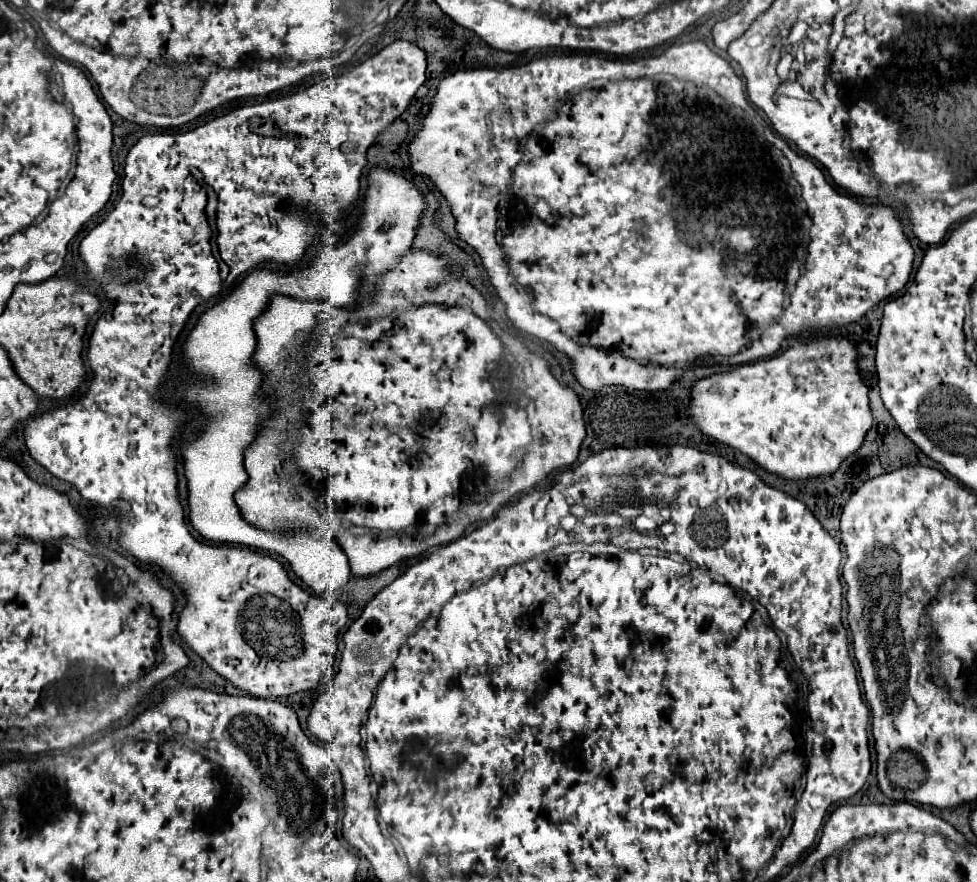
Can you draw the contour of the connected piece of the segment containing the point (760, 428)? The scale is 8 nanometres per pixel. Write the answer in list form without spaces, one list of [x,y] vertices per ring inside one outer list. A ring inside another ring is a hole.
[[[791,337],[789,347],[779,353],[779,357],[757,361],[753,365],[741,365],[733,371],[713,373],[701,381],[695,381],[689,405],[691,421],[703,435],[745,453],[765,471],[783,479],[797,481],[831,475],[863,445],[865,435],[873,427],[867,395],[869,391],[861,381],[857,359],[857,345],[847,337]]]

